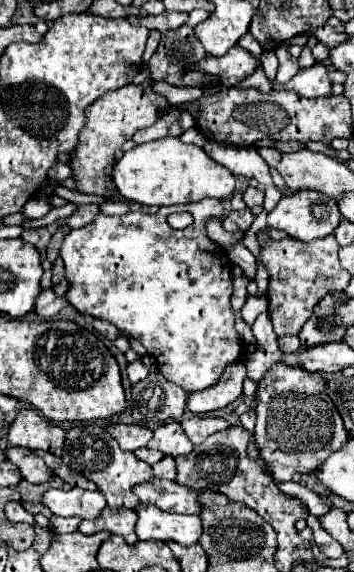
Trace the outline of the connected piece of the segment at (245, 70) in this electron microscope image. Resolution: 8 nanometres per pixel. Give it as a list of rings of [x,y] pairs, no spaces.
[[[234,46],[226,56],[220,58],[208,56],[206,60],[198,62],[198,70],[218,76],[222,86],[236,86],[238,82],[254,74],[258,68],[260,68],[260,58],[252,56],[242,46]]]

